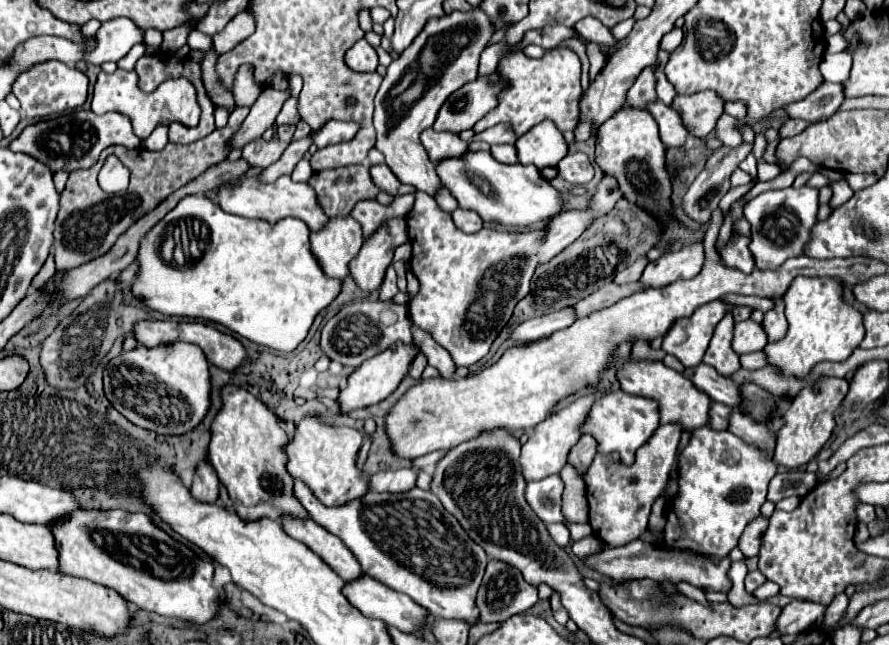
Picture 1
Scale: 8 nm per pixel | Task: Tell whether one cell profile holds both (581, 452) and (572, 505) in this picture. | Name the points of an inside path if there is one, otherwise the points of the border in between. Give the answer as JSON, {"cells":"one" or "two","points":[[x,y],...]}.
{"cells":"two","points":[[566,464],[570,464],[576,470],[576,475],[579,475],[580,479],[584,479]]}

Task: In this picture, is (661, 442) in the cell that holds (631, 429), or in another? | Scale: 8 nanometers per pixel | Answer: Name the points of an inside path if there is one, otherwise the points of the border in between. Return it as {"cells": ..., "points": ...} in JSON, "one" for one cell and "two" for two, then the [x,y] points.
{"cells":"two","points":[[634,461],[638,449],[642,448],[648,441],[650,441],[650,439],[654,436],[654,433],[658,431],[658,429],[660,428],[660,425]]}

